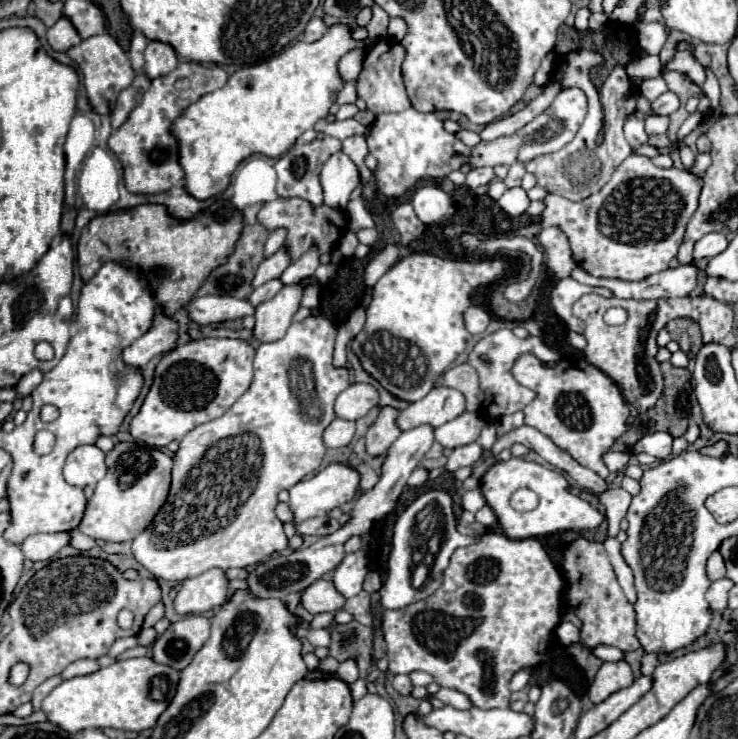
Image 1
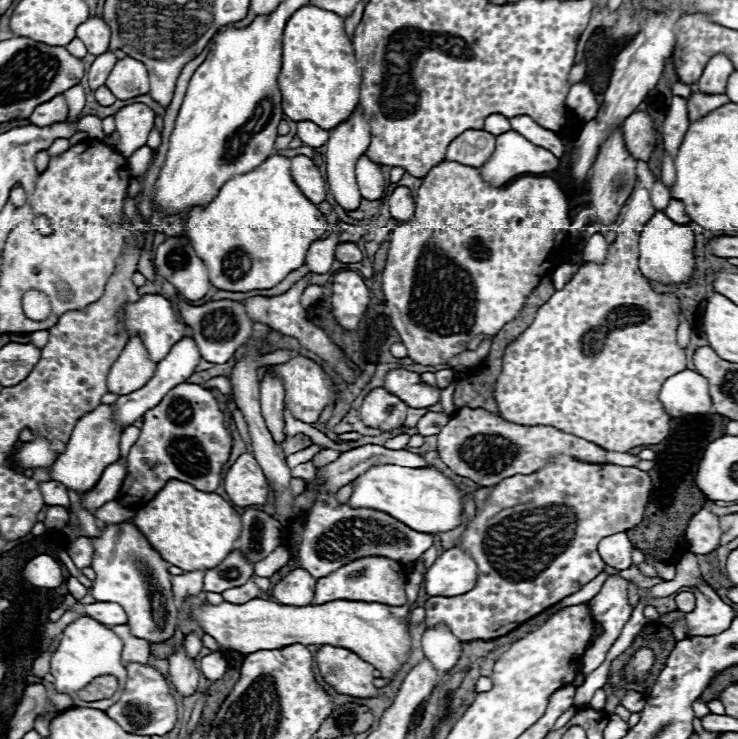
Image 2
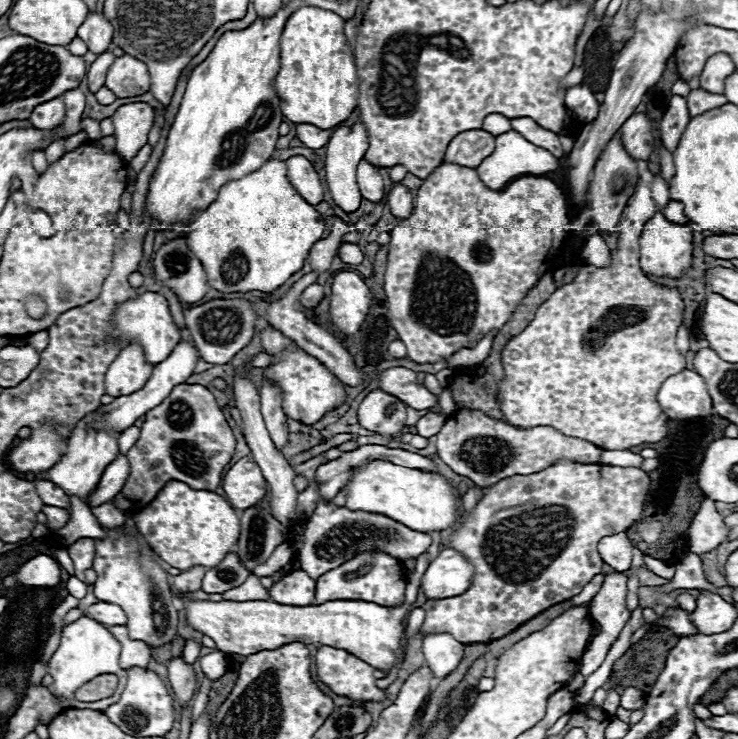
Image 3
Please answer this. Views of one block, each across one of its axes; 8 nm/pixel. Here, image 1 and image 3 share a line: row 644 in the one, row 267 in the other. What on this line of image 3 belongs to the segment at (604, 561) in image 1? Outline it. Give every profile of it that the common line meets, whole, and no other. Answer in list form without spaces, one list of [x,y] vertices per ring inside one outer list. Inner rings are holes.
[[[640,182],[632,200],[628,202],[628,206],[624,208],[624,218],[618,226],[618,248],[612,252],[612,266],[610,268],[596,268],[596,266],[590,266],[586,264],[578,276],[574,278],[574,282],[558,288],[538,310],[536,310],[536,316],[534,320],[520,332],[516,334],[514,338],[508,340],[508,344],[504,346],[502,350],[502,366],[504,366],[504,374],[506,378],[502,380],[500,384],[500,392],[498,392],[498,398],[500,398],[500,404],[502,404],[502,412],[506,416],[508,422],[512,422],[514,426],[520,426],[520,428],[536,428],[536,426],[552,426],[556,428],[558,432],[562,432],[564,436],[572,436],[572,438],[580,438],[580,440],[588,440],[592,444],[596,444],[598,448],[602,450],[622,450],[622,448],[632,448],[632,446],[638,446],[638,444],[644,444],[644,442],[660,442],[668,428],[666,428],[666,422],[668,418],[664,416],[660,404],[656,402],[656,392],[658,388],[662,386],[662,382],[672,376],[674,372],[682,372],[686,362],[684,358],[678,354],[676,350],[676,332],[682,324],[682,314],[684,314],[684,302],[680,298],[680,292],[676,288],[668,288],[668,286],[662,286],[662,284],[656,284],[652,282],[650,278],[646,278],[638,266],[638,258],[636,258],[636,250],[638,250],[638,238],[640,238],[640,232],[642,228],[646,226],[646,220],[652,220],[658,212],[658,206],[654,204],[652,196],[650,196],[650,188],[646,182]]]

